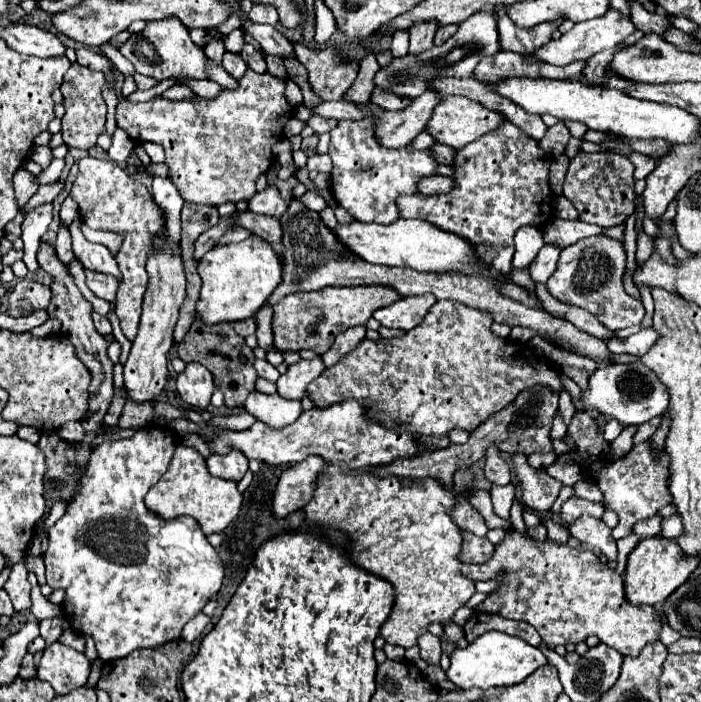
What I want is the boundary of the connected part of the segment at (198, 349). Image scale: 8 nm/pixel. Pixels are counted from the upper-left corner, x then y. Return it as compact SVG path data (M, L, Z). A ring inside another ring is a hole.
M203 322L193 324L187 336L179 342L177 354L185 364L199 362L213 374L213 382L223 392L227 408L243 406L243 400L249 396L249 392L255 390L255 378L257 378L253 368L255 356L251 348L245 344L243 336L239 336L231 328L231 324L215 324L215 326L203 326Z

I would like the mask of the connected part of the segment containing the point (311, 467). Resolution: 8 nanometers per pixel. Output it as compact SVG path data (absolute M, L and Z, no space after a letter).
M309 456L305 462L283 470L271 504L271 514L275 514L277 520L307 506L307 502L313 498L315 478L321 472L323 464L323 458Z

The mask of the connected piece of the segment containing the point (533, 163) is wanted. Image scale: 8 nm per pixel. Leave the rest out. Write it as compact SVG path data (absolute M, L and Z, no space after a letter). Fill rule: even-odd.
M503 120L503 124L495 132L489 132L455 152L453 156L455 174L451 176L455 180L455 192L447 192L443 196L423 196L423 194L399 196L395 204L399 204L399 212L403 218L423 218L429 224L443 228L445 232L455 232L465 240L471 240L471 244L475 244L475 250L479 252L479 260L487 260L487 264L491 264L495 272L507 274L511 270L511 258L515 252L513 242L515 232L523 226L543 228L553 218L555 198L547 182L549 164L551 154L541 150L539 144L533 138L529 138L523 130Z

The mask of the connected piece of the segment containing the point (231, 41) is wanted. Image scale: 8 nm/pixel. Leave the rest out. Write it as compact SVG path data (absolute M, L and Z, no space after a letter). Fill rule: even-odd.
M233 30L231 34L227 34L223 44L225 44L225 52L241 52L241 48L245 46L243 30Z

